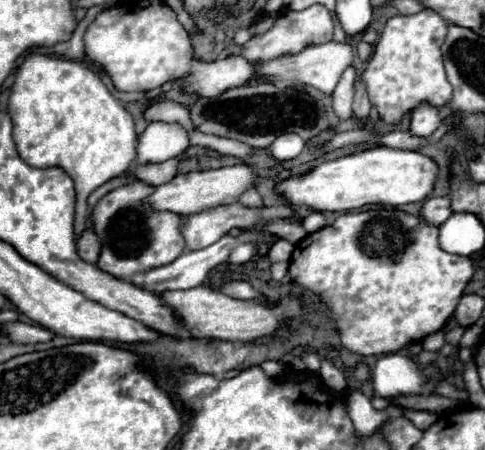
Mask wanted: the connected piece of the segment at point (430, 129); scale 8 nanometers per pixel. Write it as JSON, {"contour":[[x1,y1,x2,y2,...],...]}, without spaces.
{"contour":[[423,104,411,112,411,132,415,136,429,136,439,128,439,124,441,118,435,106]]}

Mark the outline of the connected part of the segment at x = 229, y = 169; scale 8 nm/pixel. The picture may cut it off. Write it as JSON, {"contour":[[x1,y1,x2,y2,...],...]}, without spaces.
{"contour":[[237,164,237,166,225,166,219,170,207,170,207,172,189,172,189,174,179,174,171,182,161,184,155,188,145,204,151,204,157,212,175,212,175,214,193,214,199,210,205,210,215,204,223,204,229,198,239,198,249,186,255,184,255,172,247,164]]}

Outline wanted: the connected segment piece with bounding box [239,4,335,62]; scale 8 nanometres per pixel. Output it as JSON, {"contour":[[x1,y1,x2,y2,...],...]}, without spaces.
{"contour":[[313,4,301,12,291,12,291,10,281,10,275,26,265,32,263,36,257,36,253,40,249,40,243,50,239,52,241,56,245,56,249,62,267,62,271,58,277,58,281,54,293,54,293,52,299,52,303,50,305,46,309,44,323,44,323,42,329,42,333,38,333,18,331,18,331,12,323,6,323,4]]}

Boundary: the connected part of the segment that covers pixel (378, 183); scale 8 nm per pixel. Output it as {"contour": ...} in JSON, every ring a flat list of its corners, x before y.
{"contour":[[377,146,359,154,327,160,303,176,283,180,277,184,277,194,295,206,305,204,315,210,329,212,347,212,365,204,401,206,429,198,435,188,437,176,439,164,433,158,423,156,421,152]]}

